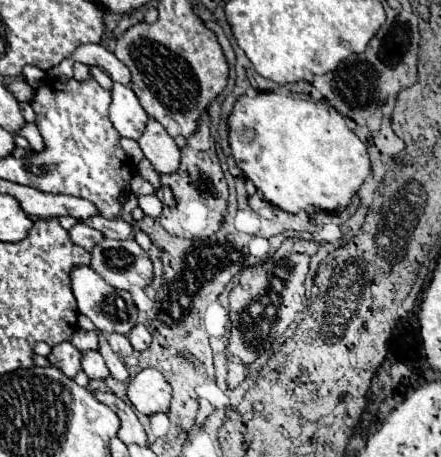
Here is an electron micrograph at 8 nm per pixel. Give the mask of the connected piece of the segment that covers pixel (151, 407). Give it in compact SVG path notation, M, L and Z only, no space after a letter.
M155 368L141 370L129 380L129 402L143 414L167 412L171 404L171 386Z

